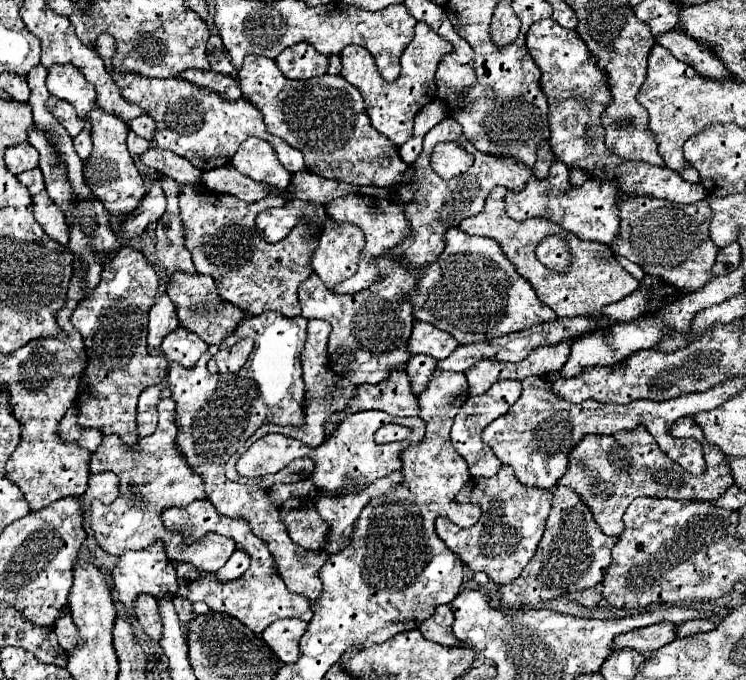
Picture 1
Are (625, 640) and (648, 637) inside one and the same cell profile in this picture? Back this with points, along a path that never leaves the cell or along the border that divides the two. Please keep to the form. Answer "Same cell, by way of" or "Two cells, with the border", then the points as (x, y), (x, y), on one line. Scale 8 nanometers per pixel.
Same cell, by way of (650, 641)

